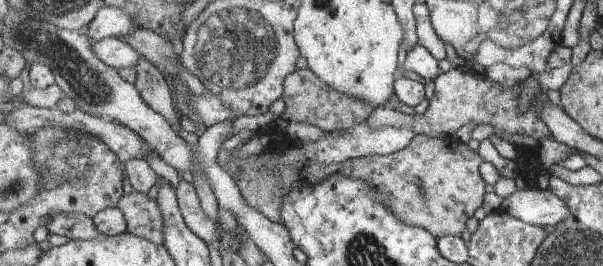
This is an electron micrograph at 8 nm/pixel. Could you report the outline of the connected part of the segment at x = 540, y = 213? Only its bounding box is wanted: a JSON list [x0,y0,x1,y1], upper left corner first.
[500,189,568,226]

